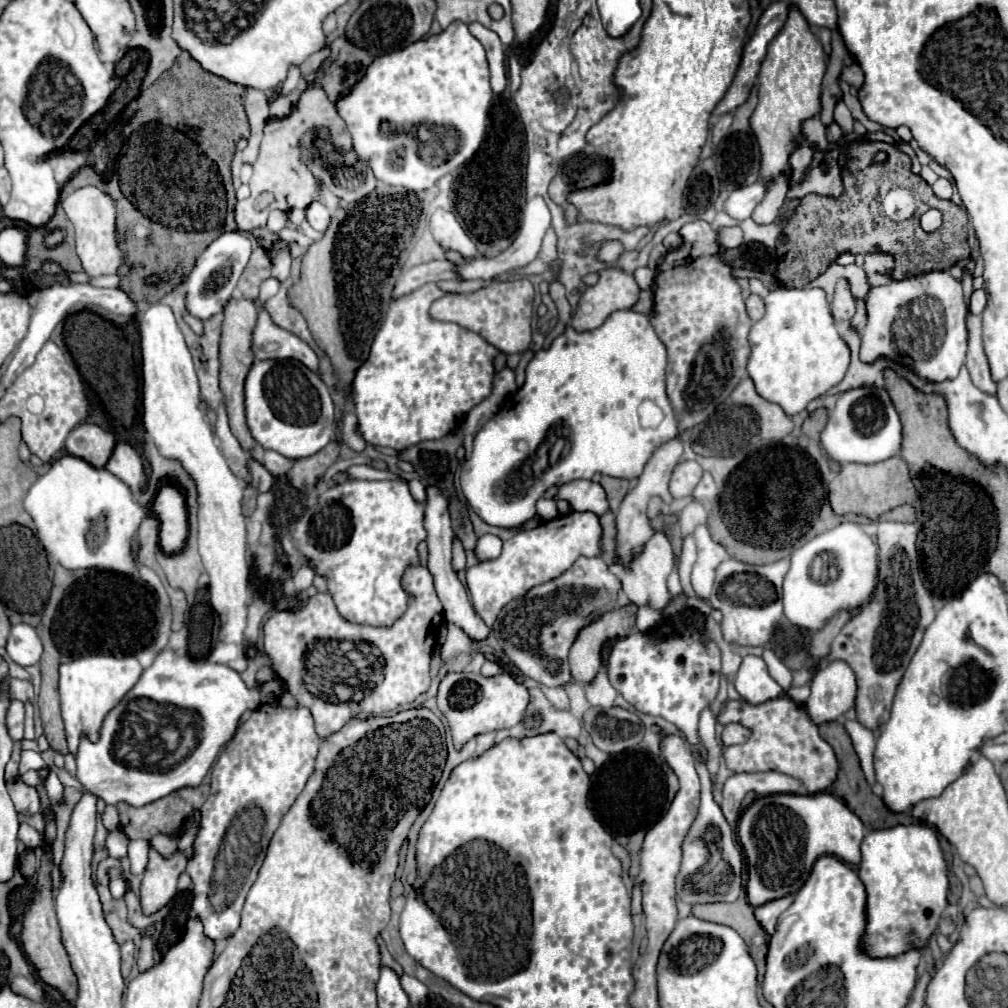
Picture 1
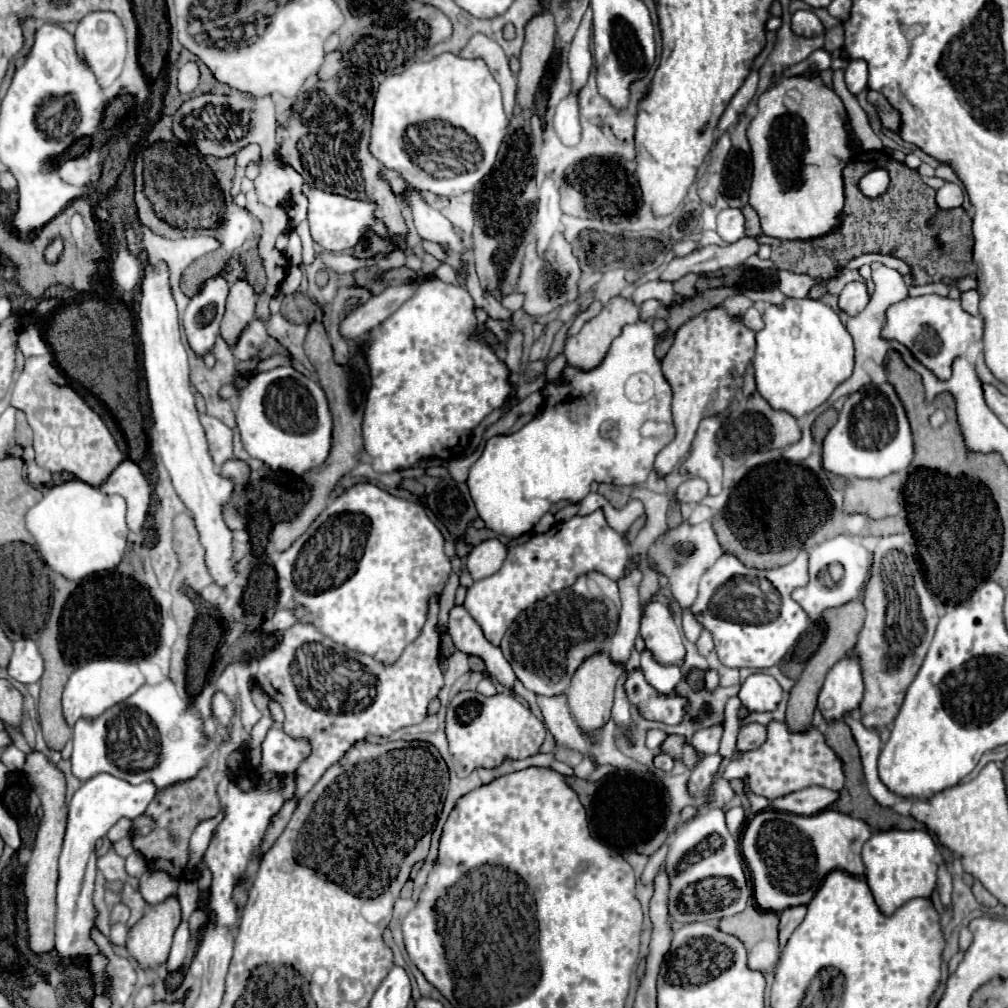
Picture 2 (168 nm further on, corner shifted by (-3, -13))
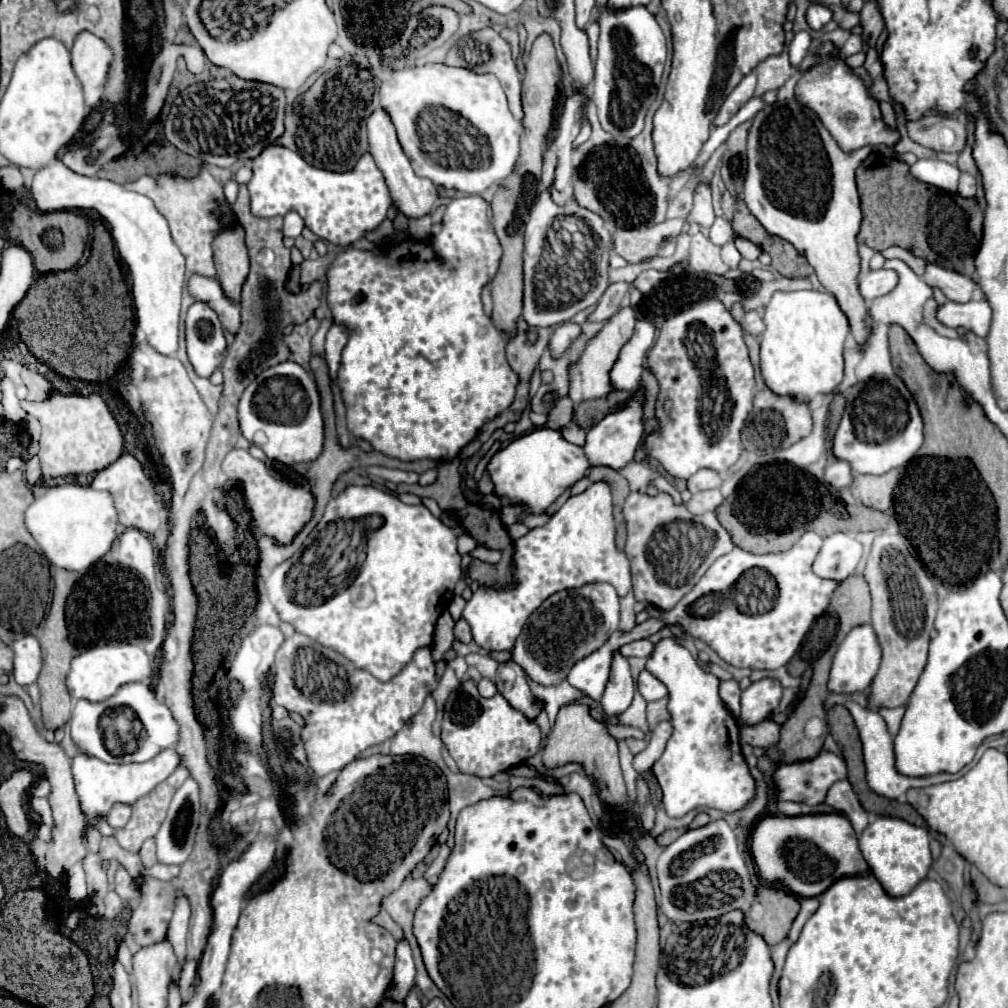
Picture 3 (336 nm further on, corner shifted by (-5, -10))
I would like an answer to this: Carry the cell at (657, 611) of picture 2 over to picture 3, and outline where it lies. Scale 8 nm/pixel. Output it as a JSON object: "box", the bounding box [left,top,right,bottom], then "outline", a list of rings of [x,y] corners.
{"box":[646,638,756,818],"outline":[[[664,638],[656,644],[646,670],[666,684],[670,696],[668,712],[674,732],[664,754],[652,766],[664,792],[666,814],[682,818],[702,806],[722,812],[742,810],[756,796],[756,780],[742,756],[740,726],[718,694],[720,680],[704,672],[676,638]]]}

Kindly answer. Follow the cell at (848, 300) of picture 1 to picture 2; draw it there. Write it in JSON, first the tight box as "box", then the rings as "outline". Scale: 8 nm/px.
{"box":[838,281,870,317],"outline":[[[854,281],[854,283],[848,283],[842,289],[842,293],[838,297],[838,307],[840,307],[840,311],[844,315],[854,317],[854,315],[858,315],[866,307],[868,299],[870,297],[868,297],[868,291],[866,291],[866,283]]]}

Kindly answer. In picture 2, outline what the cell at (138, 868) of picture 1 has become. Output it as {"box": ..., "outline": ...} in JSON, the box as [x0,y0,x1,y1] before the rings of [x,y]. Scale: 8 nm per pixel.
{"box":[140,869,178,905],"outline":[[[150,869],[140,877],[140,893],[150,905],[164,901],[170,895],[176,895],[176,891],[178,891],[178,881],[164,871]]]}

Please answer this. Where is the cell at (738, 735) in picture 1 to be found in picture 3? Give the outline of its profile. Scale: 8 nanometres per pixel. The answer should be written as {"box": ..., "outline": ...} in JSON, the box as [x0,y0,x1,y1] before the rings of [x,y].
{"box":[740,718,780,748],"outline":[[[768,718],[756,726],[742,728],[740,738],[744,744],[750,744],[750,746],[760,746],[760,748],[776,746],[780,740],[780,724],[776,724],[774,720]]]}

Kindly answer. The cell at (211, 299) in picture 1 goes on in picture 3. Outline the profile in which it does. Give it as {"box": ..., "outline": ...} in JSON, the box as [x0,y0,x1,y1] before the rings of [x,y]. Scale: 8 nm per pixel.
{"box":[186,302,226,378],"outline":[[[194,302],[186,314],[186,350],[196,374],[210,378],[220,368],[226,354],[224,328],[212,308],[204,302]]]}

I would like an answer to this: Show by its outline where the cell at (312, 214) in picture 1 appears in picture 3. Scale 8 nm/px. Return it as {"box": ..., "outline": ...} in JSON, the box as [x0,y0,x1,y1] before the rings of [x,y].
{"box":[248,146,392,246],"outline":[[[270,146],[252,160],[252,170],[254,176],[248,182],[248,190],[254,216],[272,218],[294,210],[302,216],[306,228],[322,240],[338,246],[348,246],[366,232],[374,230],[392,206],[384,174],[374,164],[370,152],[364,152],[352,170],[338,174],[310,166],[304,158],[300,158],[300,154],[284,146]]]}

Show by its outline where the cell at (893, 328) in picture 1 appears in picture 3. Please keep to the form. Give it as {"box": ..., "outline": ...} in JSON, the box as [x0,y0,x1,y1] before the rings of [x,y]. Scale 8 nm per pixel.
{"box":[938,300,992,338],"outline":[[[986,300],[980,302],[946,302],[944,306],[938,308],[938,320],[950,328],[966,328],[972,330],[976,336],[984,338],[990,330],[990,318],[992,310]]]}

